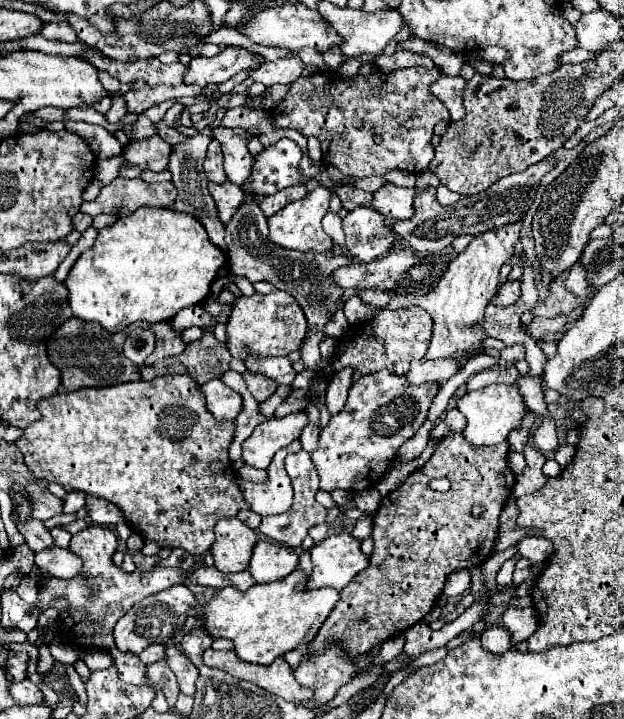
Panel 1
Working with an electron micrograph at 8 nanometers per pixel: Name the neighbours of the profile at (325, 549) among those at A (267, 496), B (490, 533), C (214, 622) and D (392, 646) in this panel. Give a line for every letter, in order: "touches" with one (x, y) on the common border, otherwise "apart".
A: apart
B: touches (357, 574)
C: touches (321, 587)
D: apart

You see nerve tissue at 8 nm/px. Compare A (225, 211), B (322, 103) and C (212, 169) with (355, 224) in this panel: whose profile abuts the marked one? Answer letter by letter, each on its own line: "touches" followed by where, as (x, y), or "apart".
A: apart
B: apart
C: apart

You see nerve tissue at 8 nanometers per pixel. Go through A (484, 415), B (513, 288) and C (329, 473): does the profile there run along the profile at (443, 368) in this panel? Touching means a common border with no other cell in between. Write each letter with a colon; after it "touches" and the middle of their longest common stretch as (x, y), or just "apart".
A: apart
B: apart
C: touches (420, 383)

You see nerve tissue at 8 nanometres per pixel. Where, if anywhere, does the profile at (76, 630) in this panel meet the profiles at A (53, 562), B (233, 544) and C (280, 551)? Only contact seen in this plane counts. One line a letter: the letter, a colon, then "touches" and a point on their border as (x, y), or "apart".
A: touches (79, 572)
B: touches (228, 572)
C: touches (250, 575)

